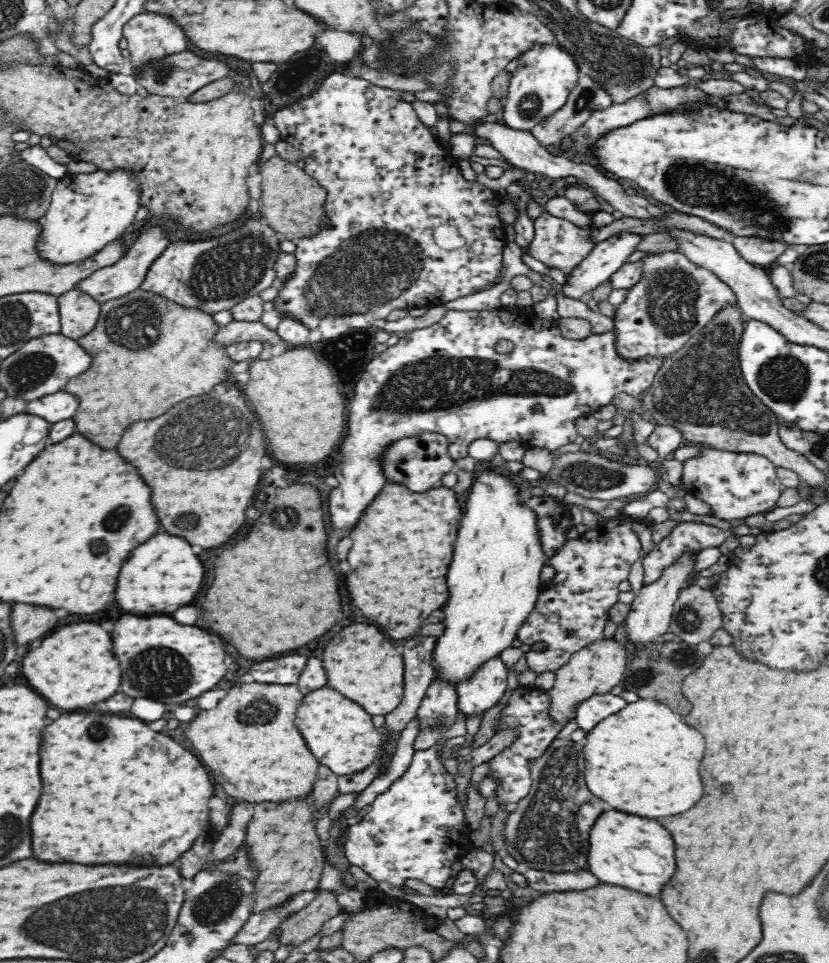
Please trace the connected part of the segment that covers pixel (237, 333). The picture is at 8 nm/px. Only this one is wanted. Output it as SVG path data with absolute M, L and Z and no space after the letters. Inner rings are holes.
M232 321L216 333L215 341L226 346L250 341L260 341L268 343L276 348L280 345L282 337L277 333L277 329L271 329L260 321Z

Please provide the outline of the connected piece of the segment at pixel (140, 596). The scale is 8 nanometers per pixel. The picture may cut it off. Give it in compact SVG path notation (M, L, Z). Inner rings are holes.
M158 534L134 548L130 560L122 564L116 602L130 614L172 614L180 606L190 604L202 590L204 566L182 536Z

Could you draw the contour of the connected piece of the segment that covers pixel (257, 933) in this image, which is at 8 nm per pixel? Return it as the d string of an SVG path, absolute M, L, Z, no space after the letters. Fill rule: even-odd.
M316 890L303 891L288 898L289 900L280 907L256 912L250 916L242 932L238 932L238 935L232 939L233 944L257 945L264 942L273 931L280 928L284 922L288 922L290 917L306 909L306 906L315 900Z

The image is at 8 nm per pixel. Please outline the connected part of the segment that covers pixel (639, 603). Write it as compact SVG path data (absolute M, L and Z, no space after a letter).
M684 552L680 554L672 564L666 566L656 582L644 585L641 591L634 597L631 603L631 611L625 618L625 634L628 641L634 644L654 643L660 641L662 634L669 632L670 620L672 620L673 606L679 596L679 592L686 588L686 579L695 572L695 560L698 552Z

